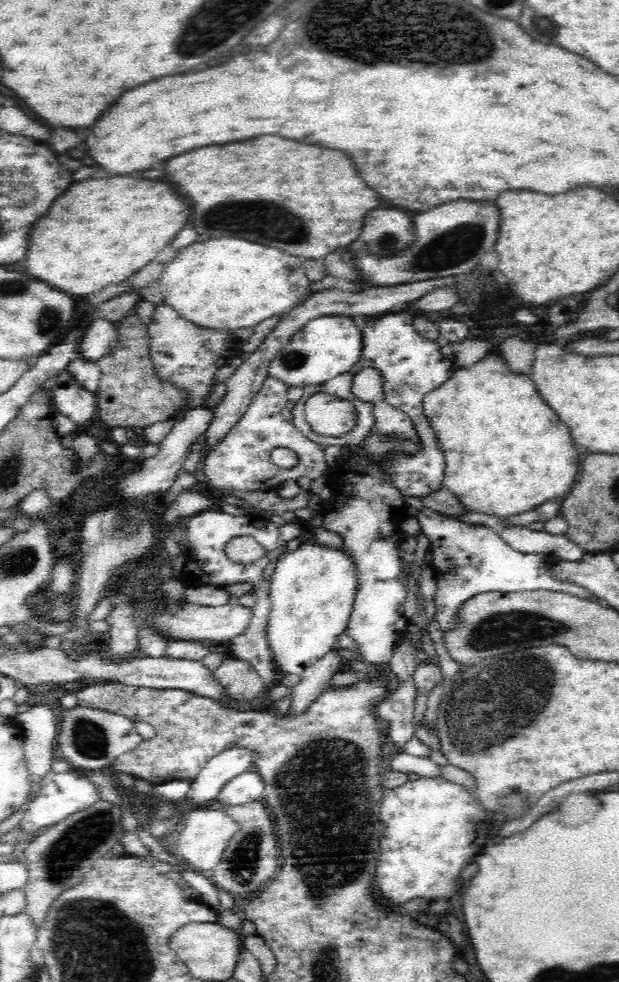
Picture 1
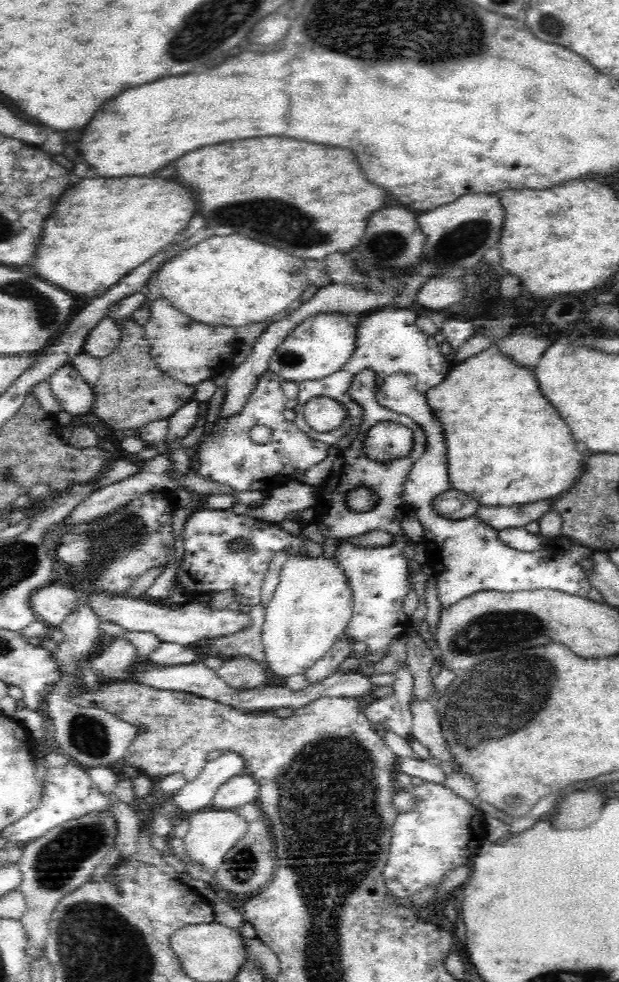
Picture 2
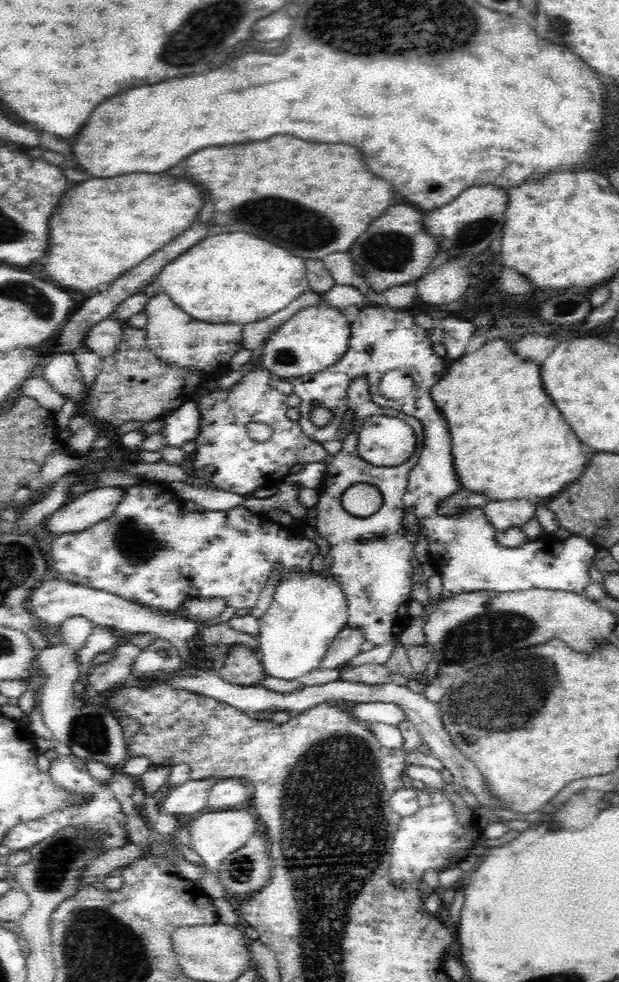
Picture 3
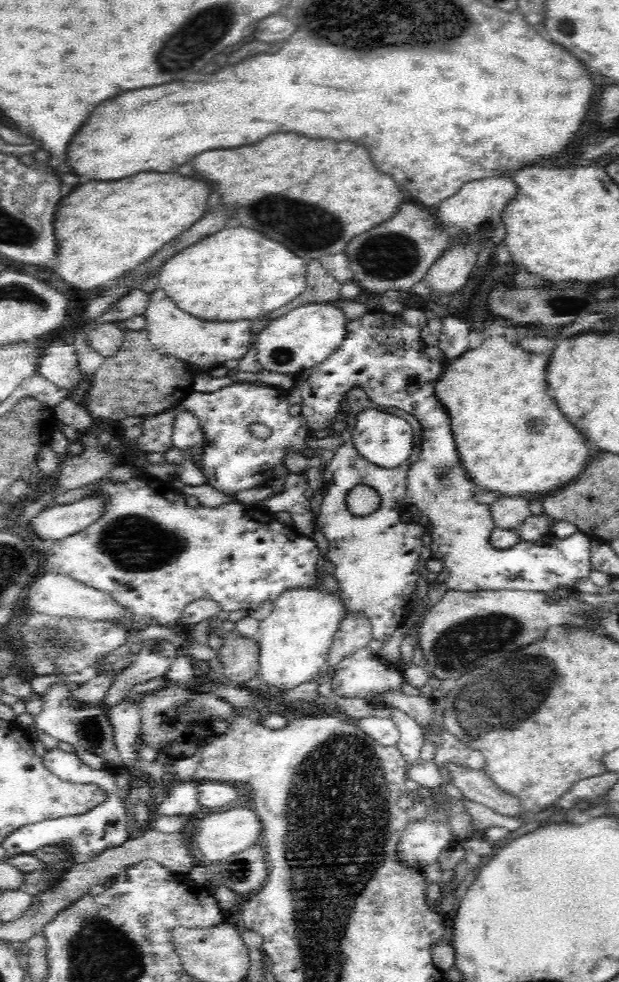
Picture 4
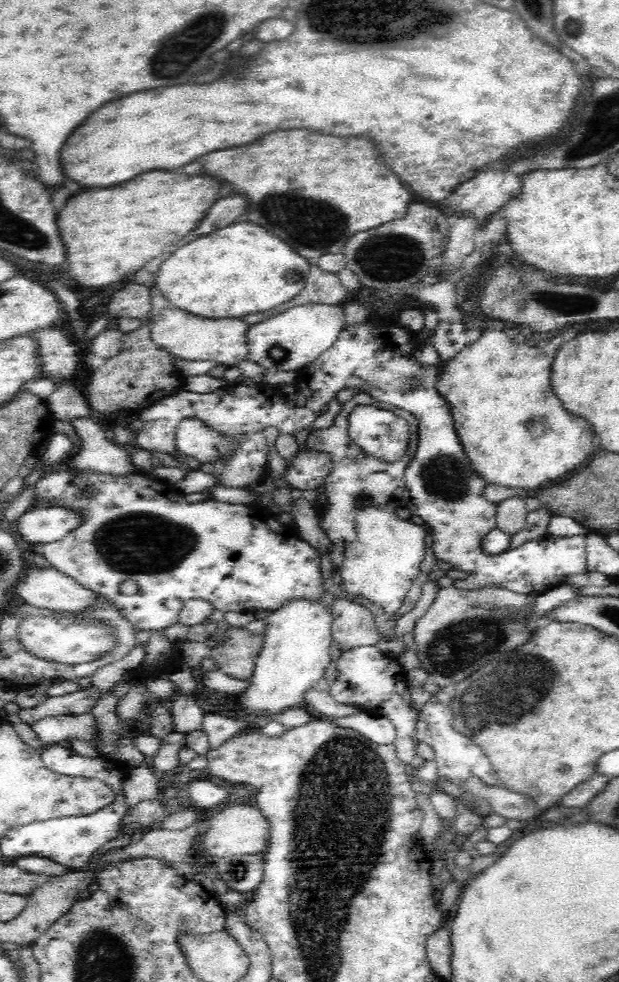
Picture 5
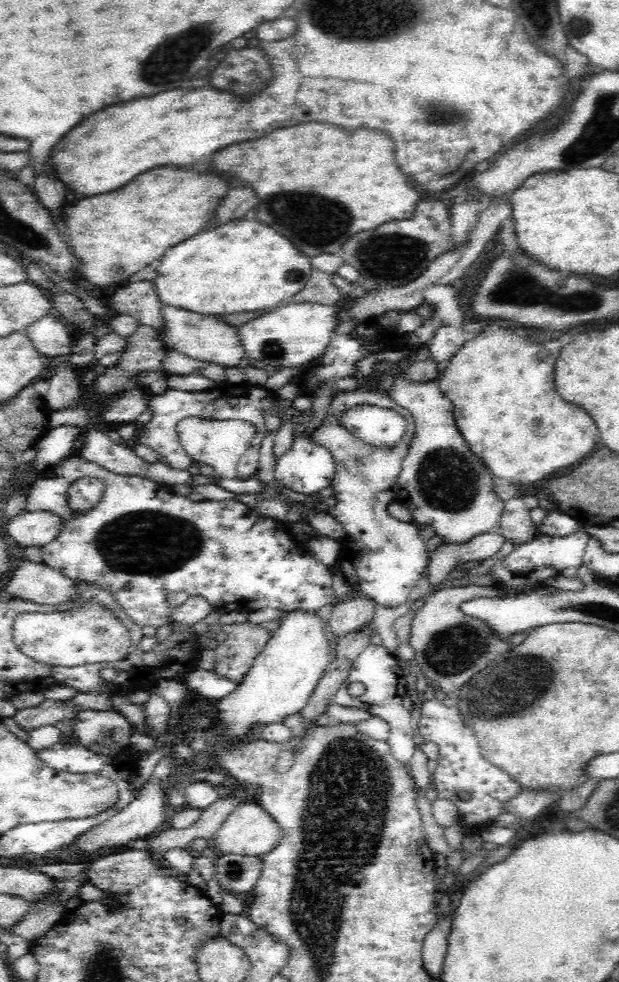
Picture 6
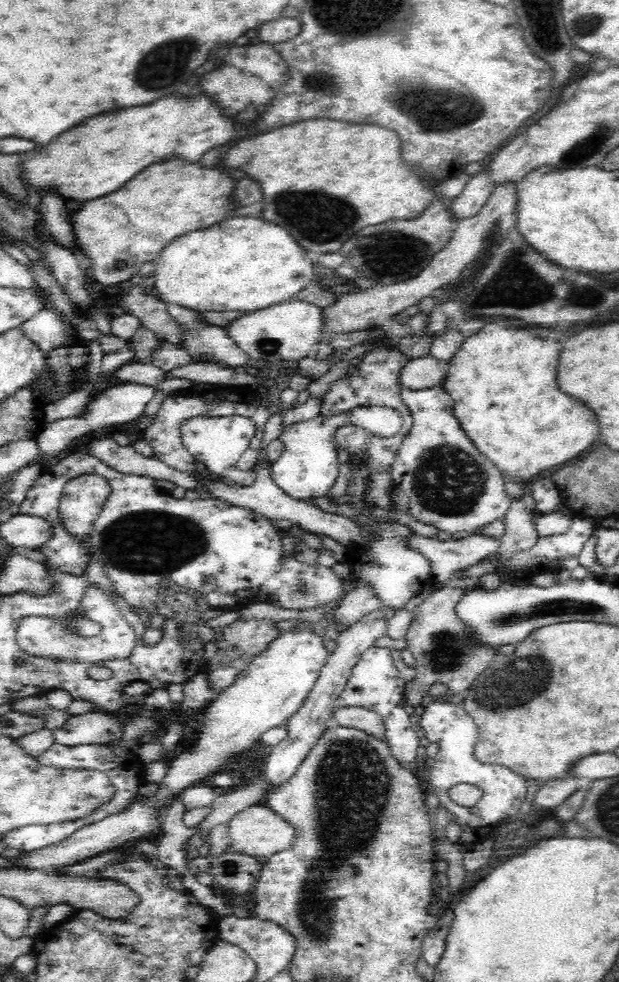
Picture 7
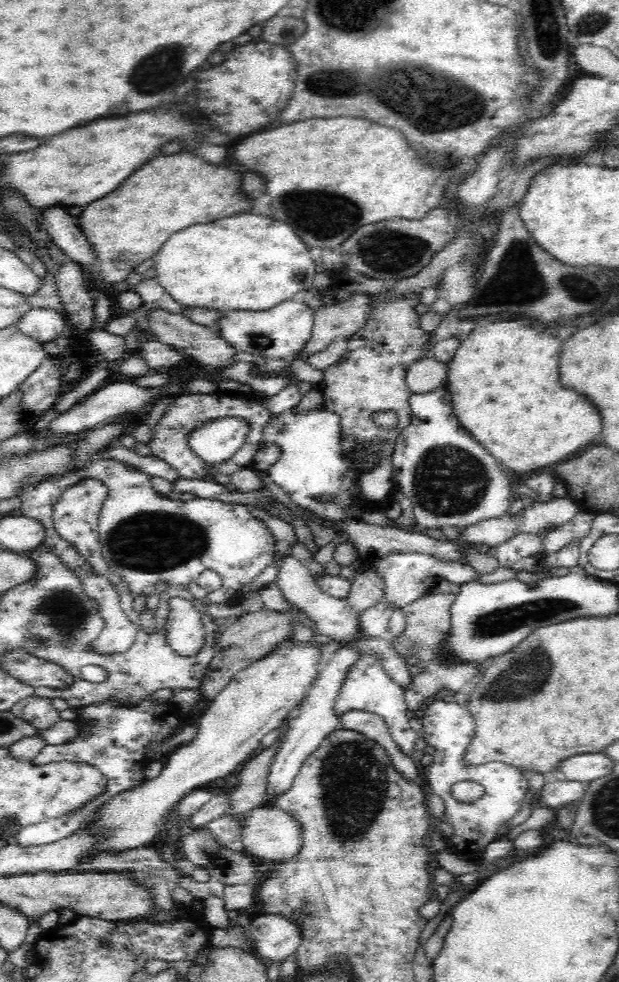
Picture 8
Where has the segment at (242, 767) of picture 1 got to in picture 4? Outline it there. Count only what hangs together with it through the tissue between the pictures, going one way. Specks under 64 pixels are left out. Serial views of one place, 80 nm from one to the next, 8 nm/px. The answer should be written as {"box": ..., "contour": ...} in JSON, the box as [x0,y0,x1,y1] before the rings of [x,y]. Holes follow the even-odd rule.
{"box":[154,780,200,816],"contour":[[[188,780],[178,782],[177,785],[167,790],[167,797],[162,803],[155,805],[154,812],[166,816],[194,814],[200,806],[199,786],[200,781]]]}

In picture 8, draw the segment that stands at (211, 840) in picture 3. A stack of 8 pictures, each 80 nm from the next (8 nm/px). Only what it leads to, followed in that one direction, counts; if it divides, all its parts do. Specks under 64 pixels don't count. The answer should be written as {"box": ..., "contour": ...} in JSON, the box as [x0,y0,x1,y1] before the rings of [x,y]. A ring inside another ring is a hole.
{"box":[240,805,302,861],"contour":[[[261,805],[242,814],[240,839],[244,843],[245,852],[257,861],[262,858],[265,860],[284,860],[284,858],[292,858],[300,852],[302,827],[288,811],[270,805]]]}

